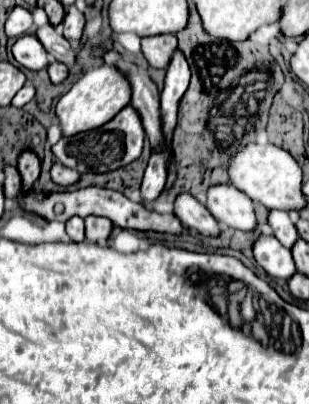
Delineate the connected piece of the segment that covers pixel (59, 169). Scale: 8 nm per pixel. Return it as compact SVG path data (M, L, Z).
M58 161L52 165L50 175L52 175L52 181L58 183L58 185L72 185L72 183L76 183L78 177L80 177L78 171L72 171L70 167L64 167L64 165L58 163Z

